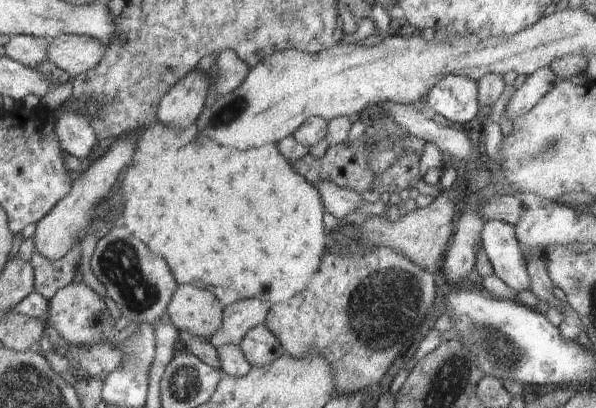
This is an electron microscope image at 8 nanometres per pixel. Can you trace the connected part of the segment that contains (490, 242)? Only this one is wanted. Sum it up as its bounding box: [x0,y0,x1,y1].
[480,221,530,293]

